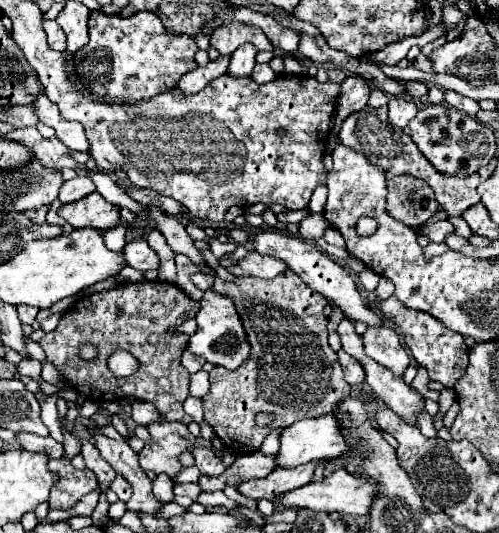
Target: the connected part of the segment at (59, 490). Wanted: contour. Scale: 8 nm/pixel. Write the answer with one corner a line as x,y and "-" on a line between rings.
66,457
50,459
48,467
60,477
48,499
50,509
72,509
80,497
96,489
94,473
90,469
74,469

